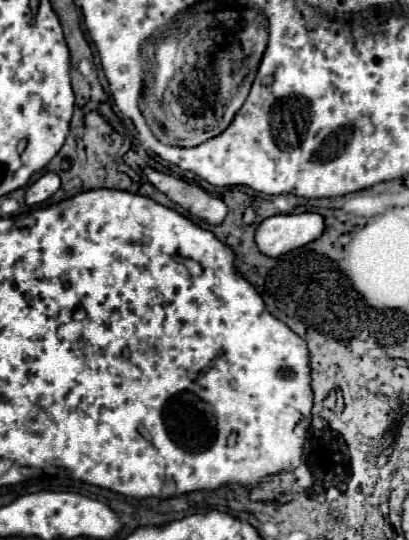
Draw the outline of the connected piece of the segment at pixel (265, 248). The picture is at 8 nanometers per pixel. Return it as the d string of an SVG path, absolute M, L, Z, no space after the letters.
M318 213L274 215L258 225L256 245L262 255L280 257L318 239L324 233L324 227L324 219Z

